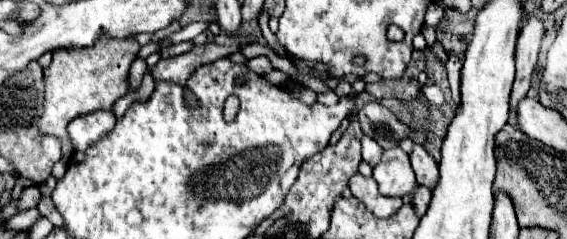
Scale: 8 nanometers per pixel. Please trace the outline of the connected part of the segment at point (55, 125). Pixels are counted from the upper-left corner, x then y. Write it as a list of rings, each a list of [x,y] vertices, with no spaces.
[[[134,37],[126,41],[98,41],[92,49],[62,49],[54,53],[52,63],[44,69],[44,113],[38,119],[38,131],[62,141],[62,159],[68,163],[72,157],[72,141],[66,131],[68,123],[96,109],[112,109],[114,101],[128,93],[126,79],[140,45]]]

